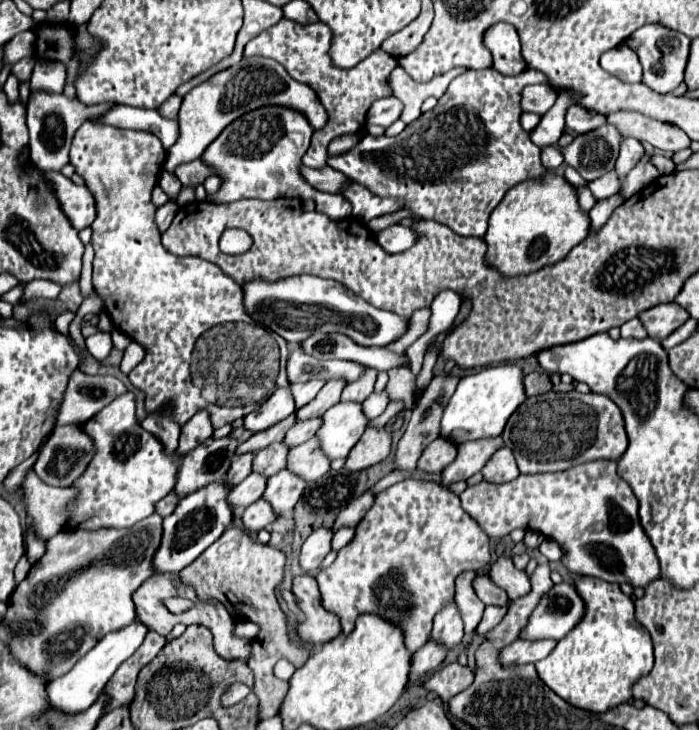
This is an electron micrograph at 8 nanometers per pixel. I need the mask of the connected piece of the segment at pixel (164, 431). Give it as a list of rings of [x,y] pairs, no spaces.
[[[149,413],[143,423],[143,429],[147,429],[149,433],[153,433],[167,451],[177,449],[177,439],[181,433],[181,427],[175,425],[175,421],[171,421],[171,413]]]

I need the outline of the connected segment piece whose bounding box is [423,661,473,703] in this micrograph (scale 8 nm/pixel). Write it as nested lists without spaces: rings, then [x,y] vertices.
[[[455,661],[455,663],[449,663],[449,665],[441,667],[439,671],[435,671],[423,683],[423,687],[427,691],[437,693],[447,703],[453,695],[467,689],[467,685],[471,685],[471,681],[473,681],[473,669],[467,667],[467,665],[459,665]]]

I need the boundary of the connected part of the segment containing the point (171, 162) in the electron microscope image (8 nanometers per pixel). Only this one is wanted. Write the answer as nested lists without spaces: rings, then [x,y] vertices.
[[[243,57],[239,63],[231,65],[231,69],[215,73],[213,77],[209,77],[207,81],[203,81],[201,85],[197,85],[183,97],[183,105],[181,105],[181,111],[177,117],[179,139],[167,151],[165,169],[173,173],[173,169],[177,165],[199,159],[203,155],[203,151],[207,149],[207,145],[213,139],[217,139],[217,135],[231,121],[241,117],[243,113],[253,111],[263,105],[285,105],[285,107],[299,109],[301,113],[307,115],[307,119],[315,131],[323,129],[323,125],[327,125],[327,111],[323,109],[317,93],[309,85],[303,85],[303,83],[295,81],[293,77],[289,77],[289,73],[277,61]]]

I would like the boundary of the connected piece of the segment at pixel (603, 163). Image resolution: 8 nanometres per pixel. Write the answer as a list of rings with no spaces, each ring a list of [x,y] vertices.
[[[601,125],[591,133],[583,133],[563,149],[565,163],[575,167],[585,181],[593,181],[613,171],[619,155],[621,133],[613,125]]]

